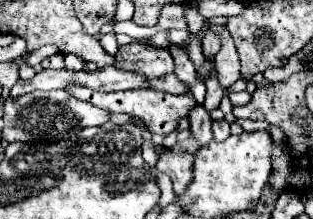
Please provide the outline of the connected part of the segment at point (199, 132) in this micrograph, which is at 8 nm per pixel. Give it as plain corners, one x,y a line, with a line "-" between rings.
195,105
195,109
191,109
191,137
195,137
201,145
207,145
209,141
213,141
213,133
211,133
211,115
203,105

